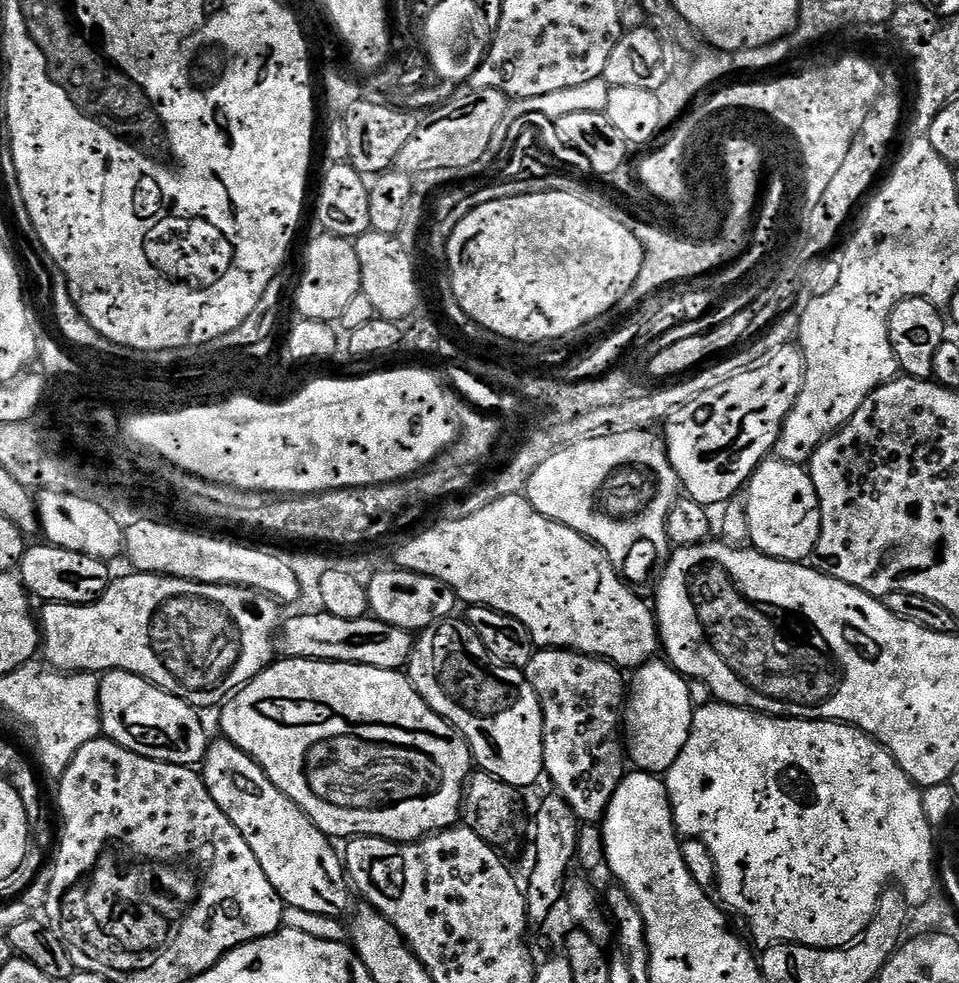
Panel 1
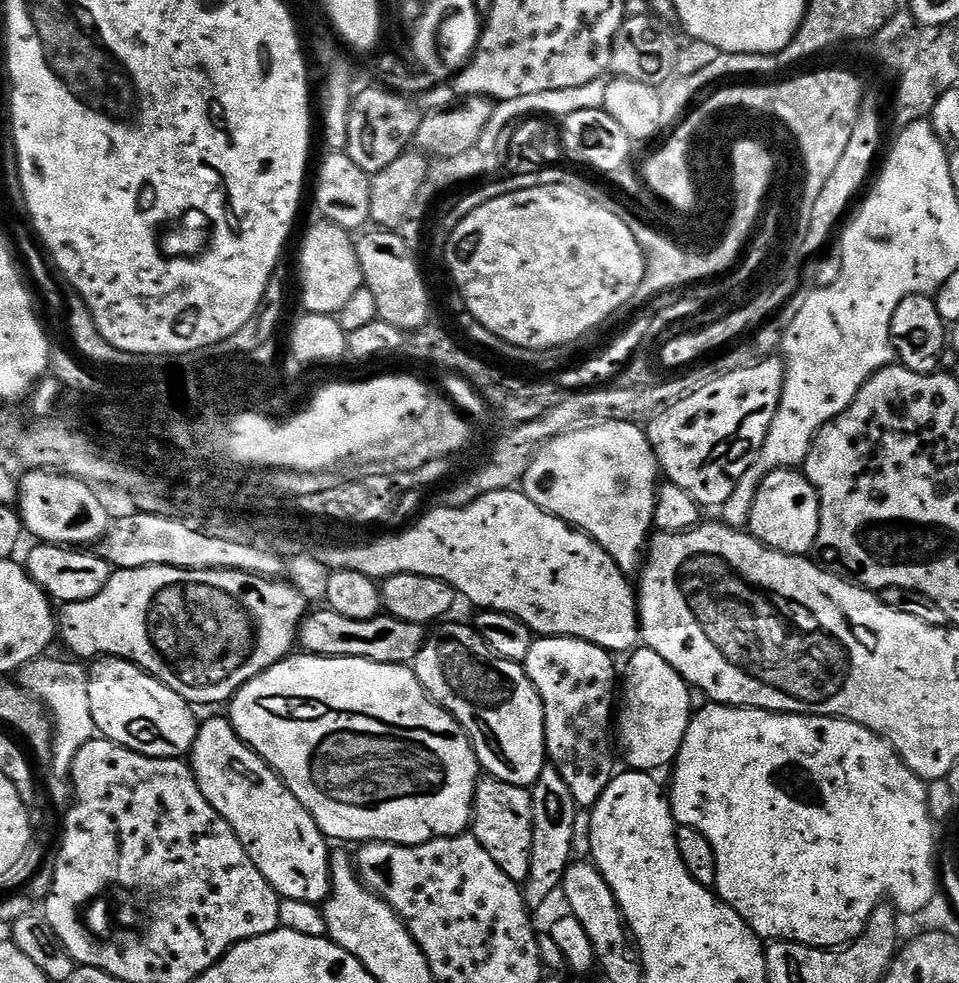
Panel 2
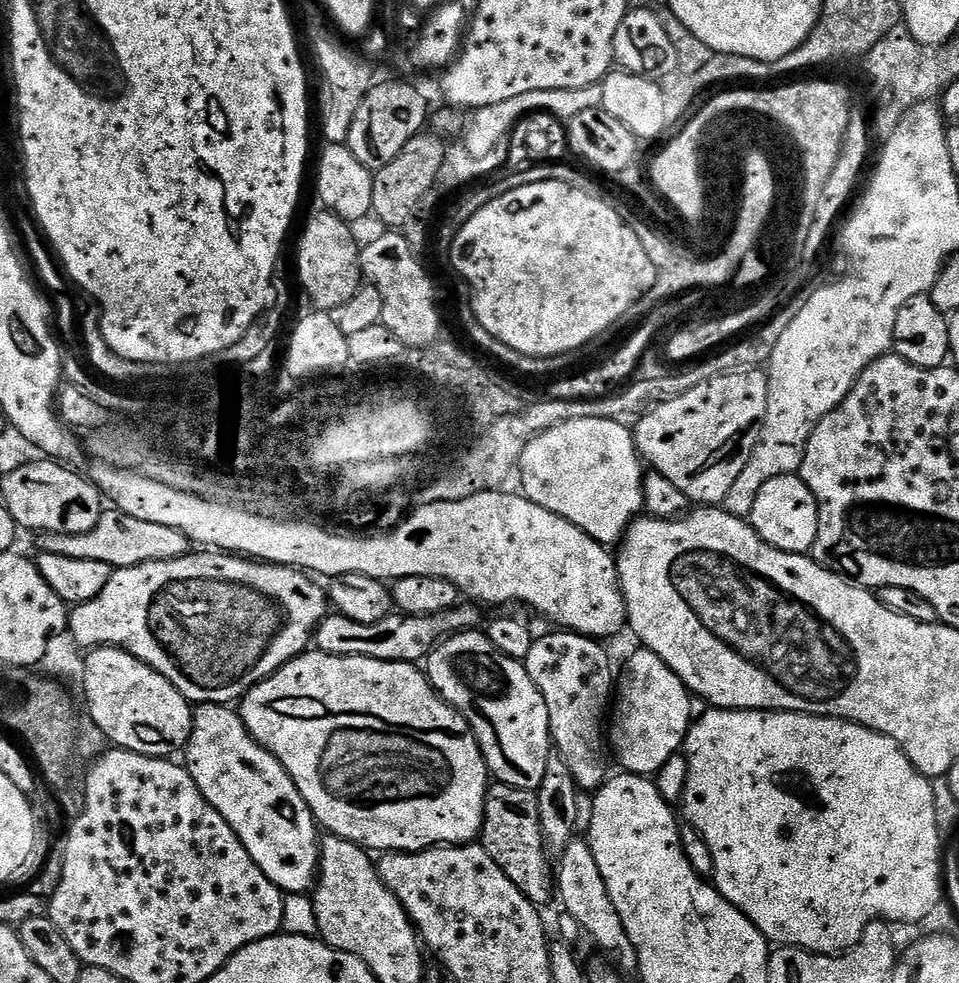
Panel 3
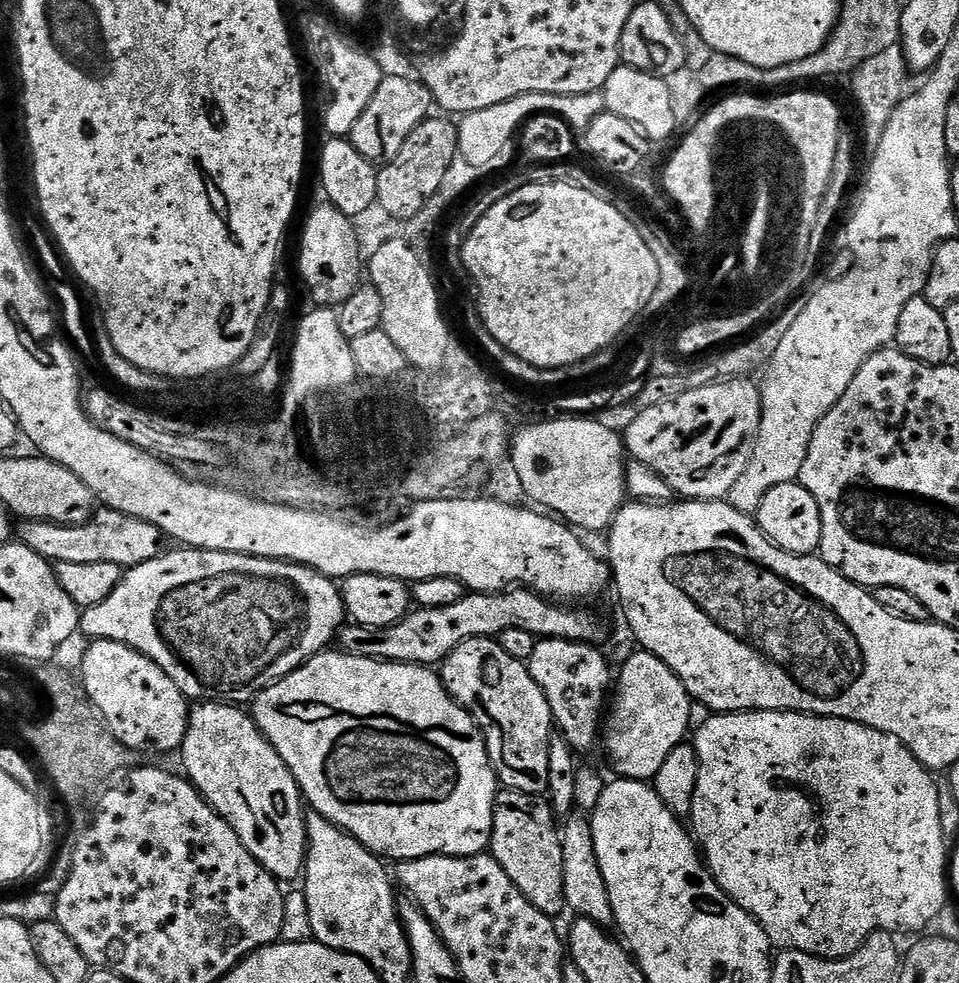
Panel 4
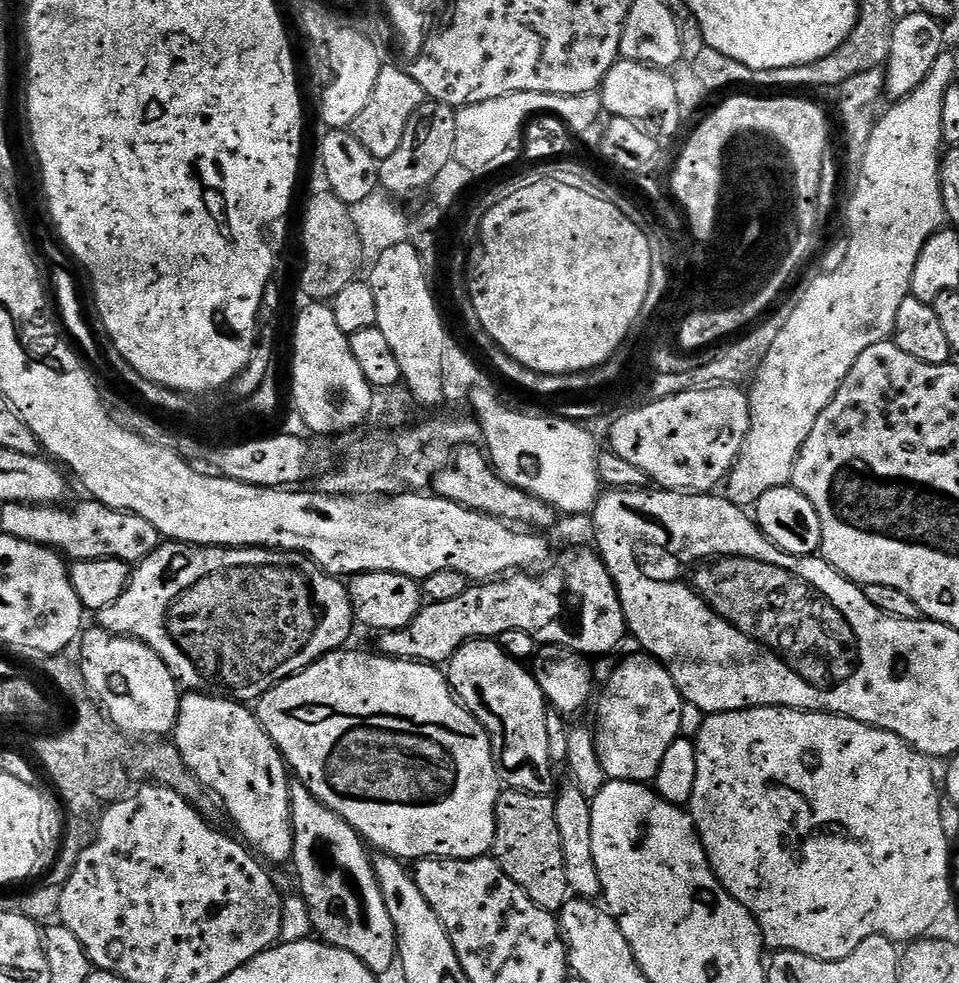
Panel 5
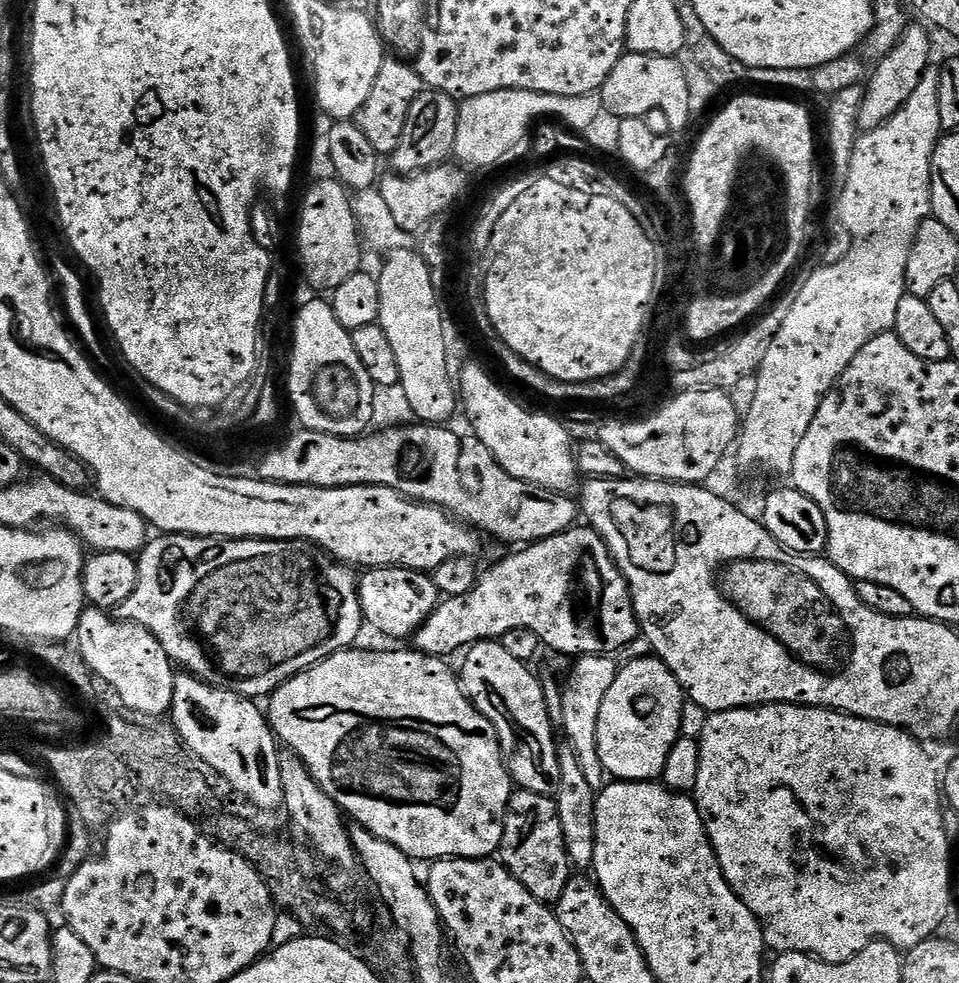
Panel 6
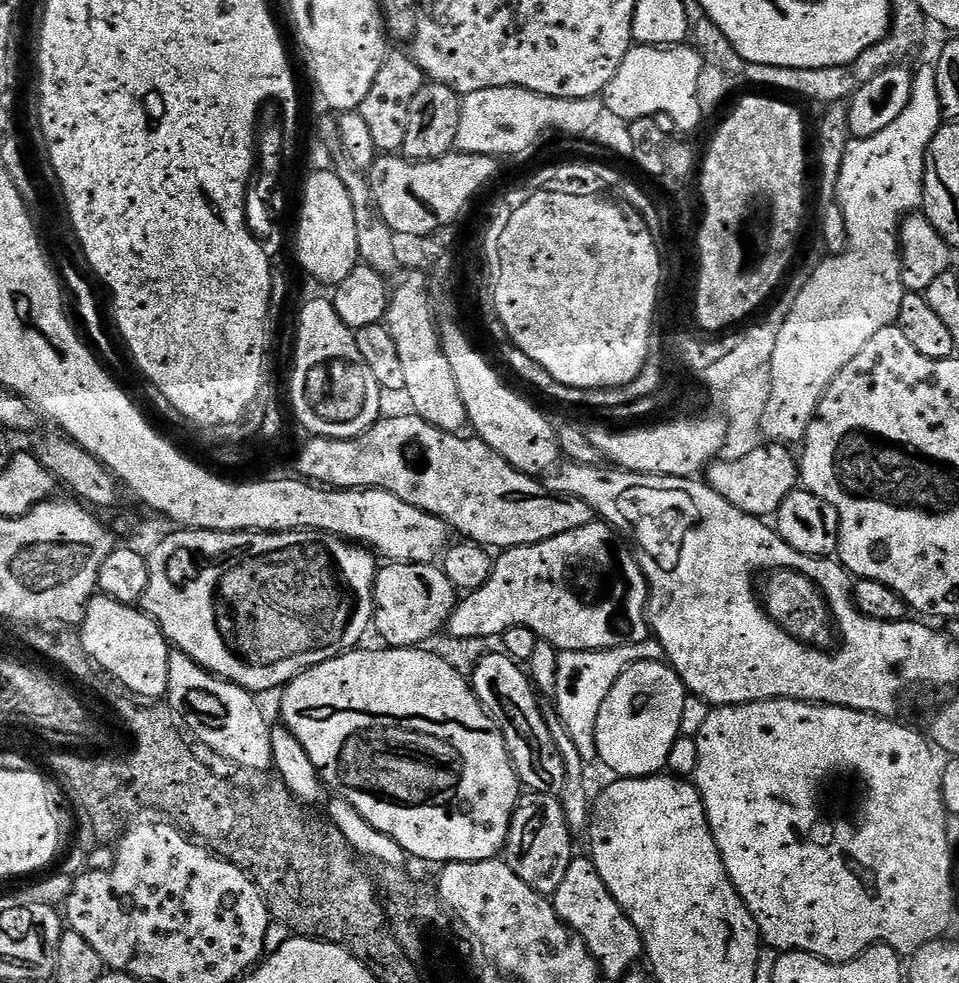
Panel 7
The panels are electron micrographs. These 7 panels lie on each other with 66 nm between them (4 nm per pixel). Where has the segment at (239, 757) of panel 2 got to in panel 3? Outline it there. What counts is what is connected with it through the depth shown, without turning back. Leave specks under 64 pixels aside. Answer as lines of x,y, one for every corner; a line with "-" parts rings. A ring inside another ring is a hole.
202,704
193,711
186,767
210,806
226,818
250,858
285,894
307,893
320,866
316,819
288,771
246,730
239,711
222,704

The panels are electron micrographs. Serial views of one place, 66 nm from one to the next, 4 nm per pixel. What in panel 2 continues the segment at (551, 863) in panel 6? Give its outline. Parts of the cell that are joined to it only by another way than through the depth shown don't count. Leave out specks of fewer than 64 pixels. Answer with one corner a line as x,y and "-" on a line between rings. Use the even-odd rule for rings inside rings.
487,774
481,775
472,799
470,832
482,850
498,862
498,870
502,870
506,878
515,884
525,883
530,874
531,844
534,842
534,806
529,789
507,784

